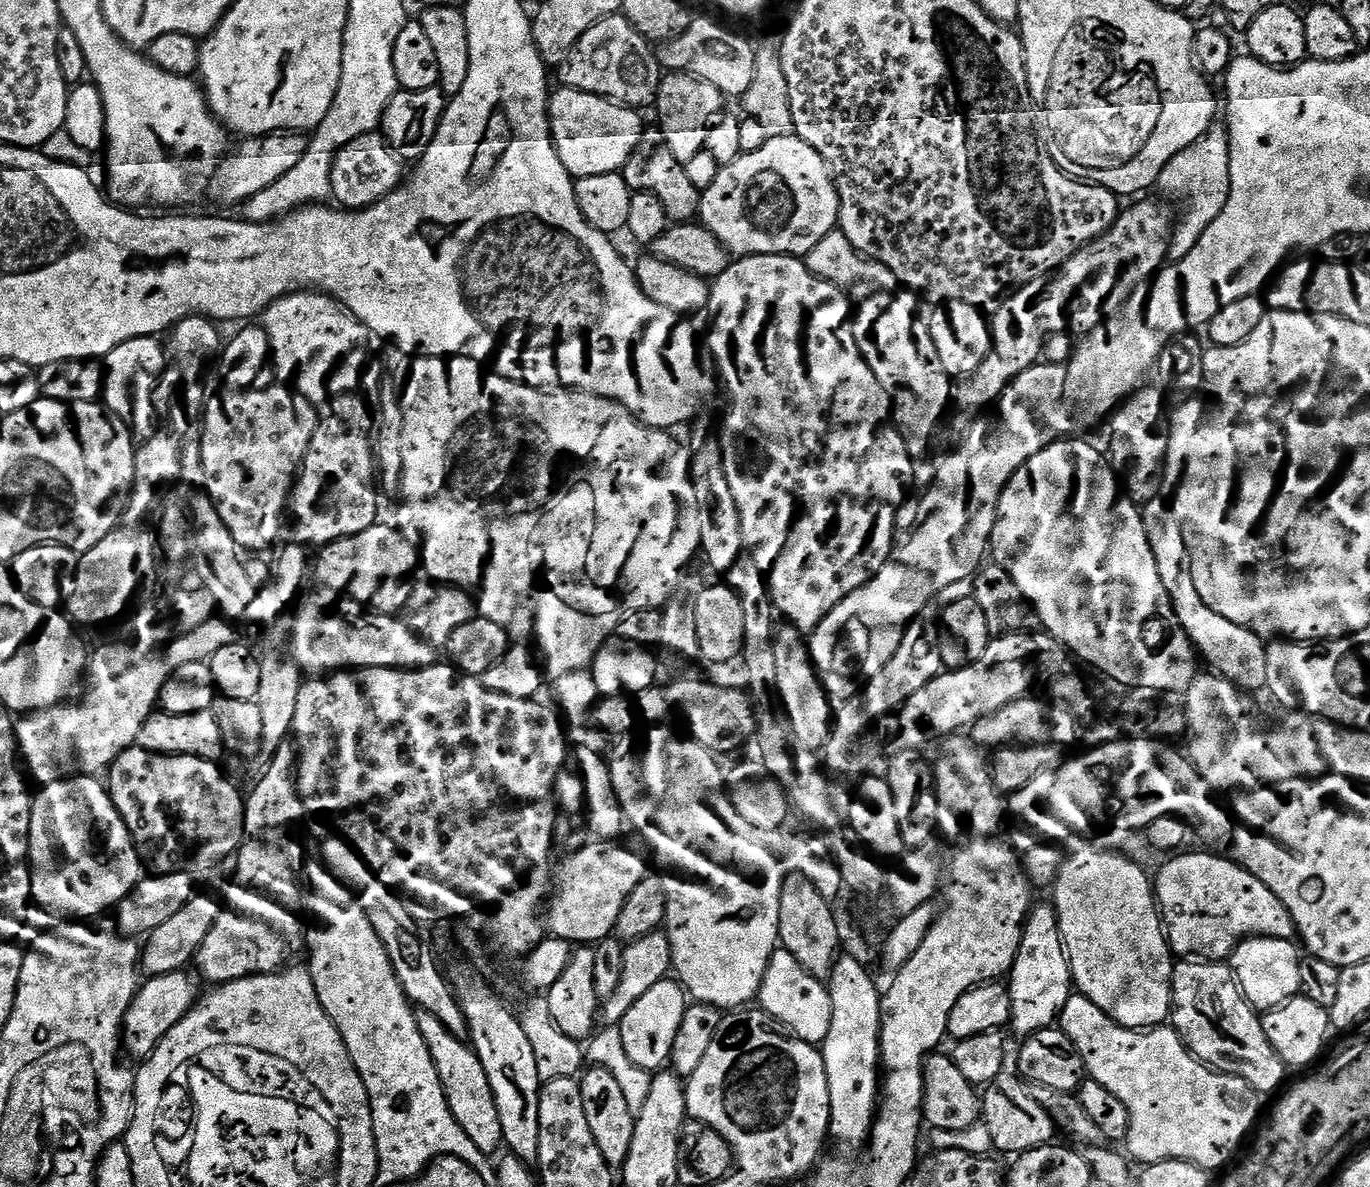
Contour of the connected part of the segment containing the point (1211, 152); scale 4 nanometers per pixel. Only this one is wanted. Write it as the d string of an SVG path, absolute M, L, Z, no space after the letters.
M1212 126L1189 148L1179 152L1160 170L1158 188L1176 200L1188 200L1189 208L1184 216L1184 224L1175 225L1170 241L1171 259L1178 261L1186 258L1190 250L1194 250L1206 226L1210 226L1210 222L1214 222L1214 218L1222 214L1222 206L1226 206L1226 198L1230 194L1230 150L1227 131L1223 127Z

